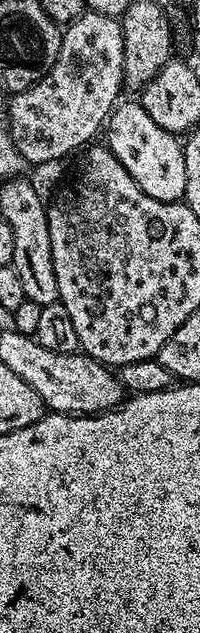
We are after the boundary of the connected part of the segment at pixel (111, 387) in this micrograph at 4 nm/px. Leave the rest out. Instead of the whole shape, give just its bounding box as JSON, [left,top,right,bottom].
[35,348,127,414]

